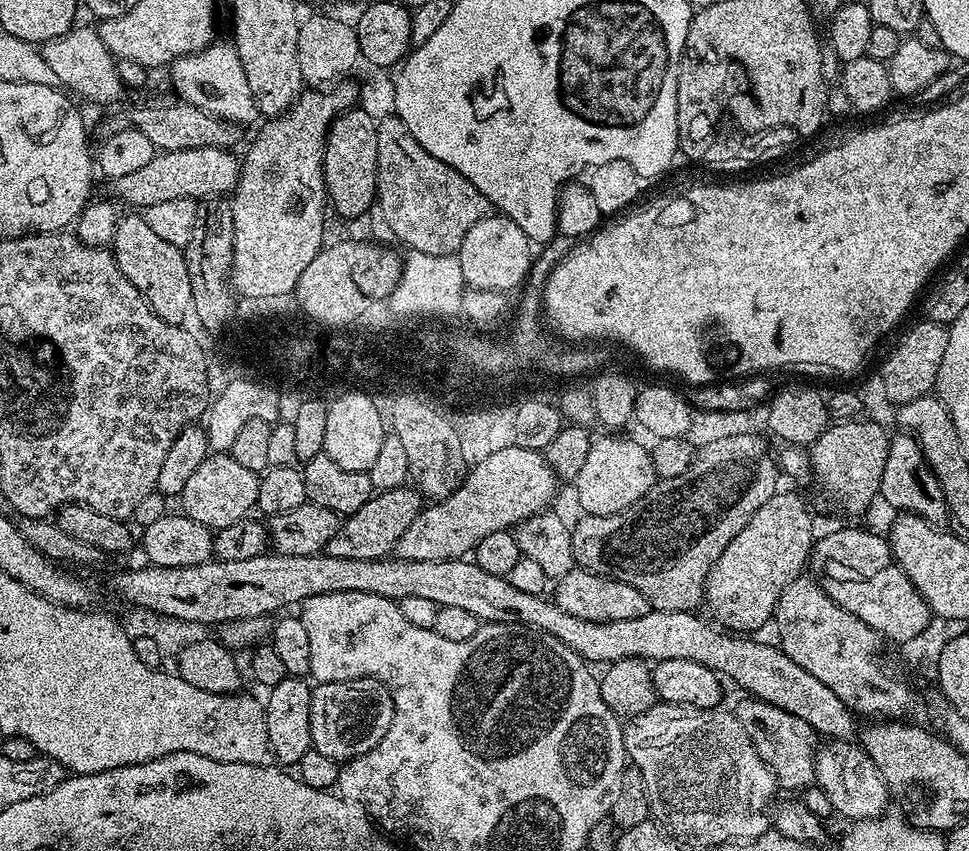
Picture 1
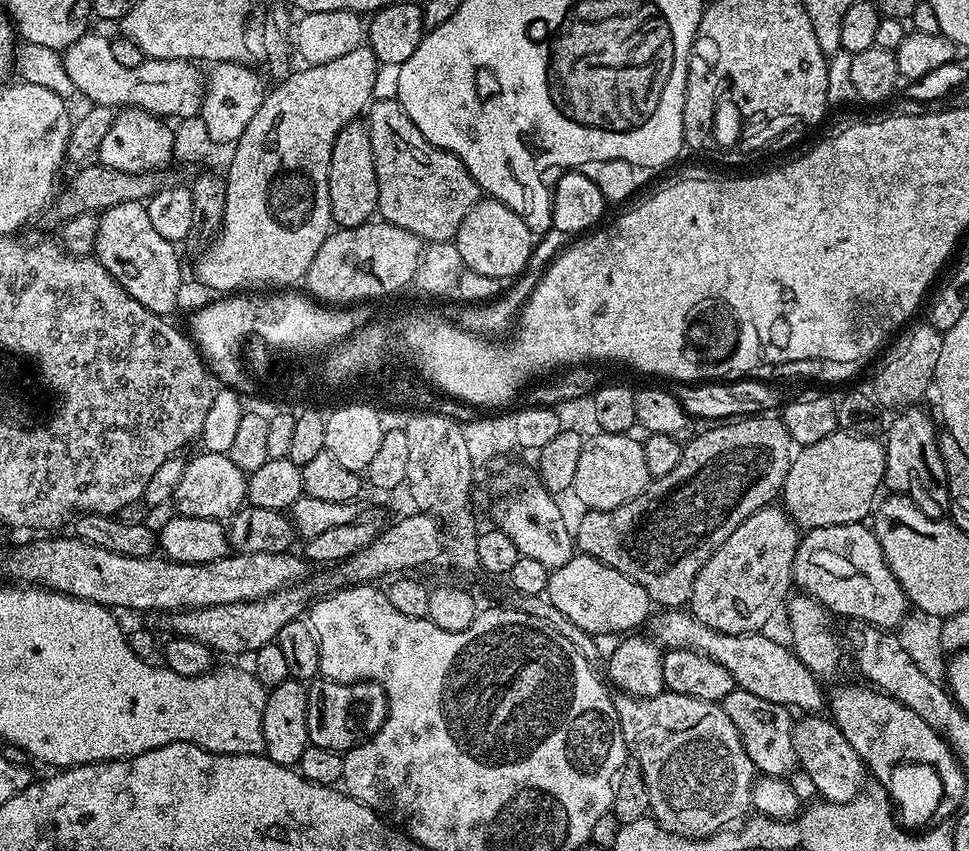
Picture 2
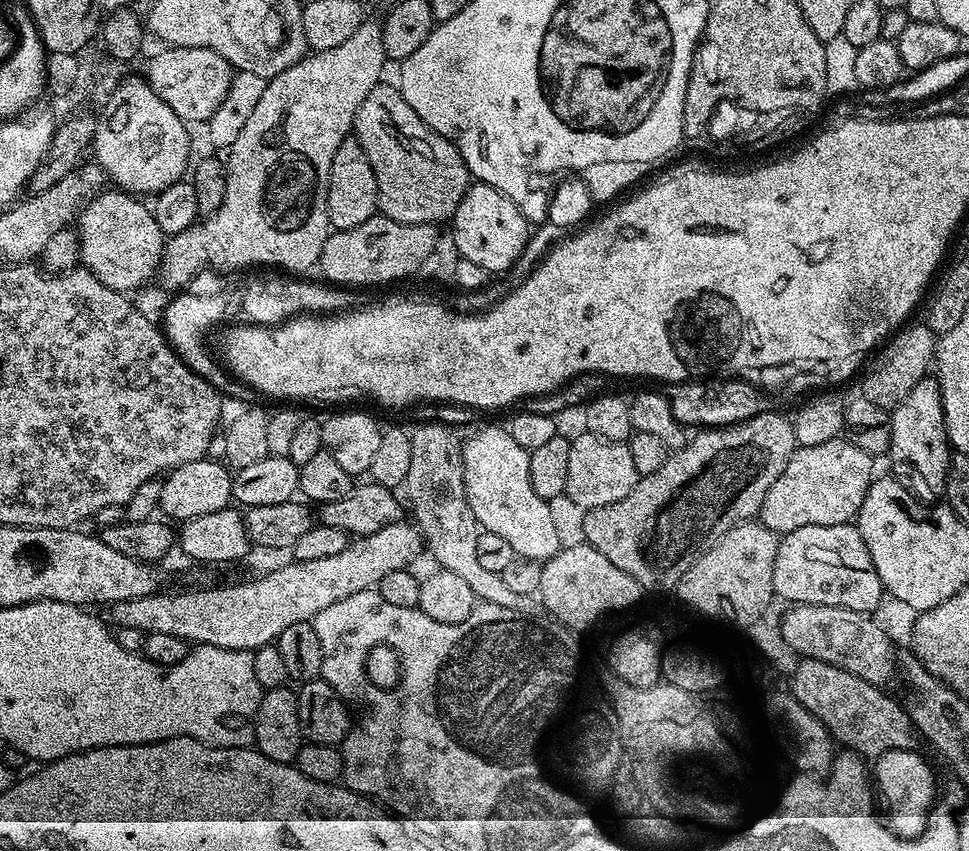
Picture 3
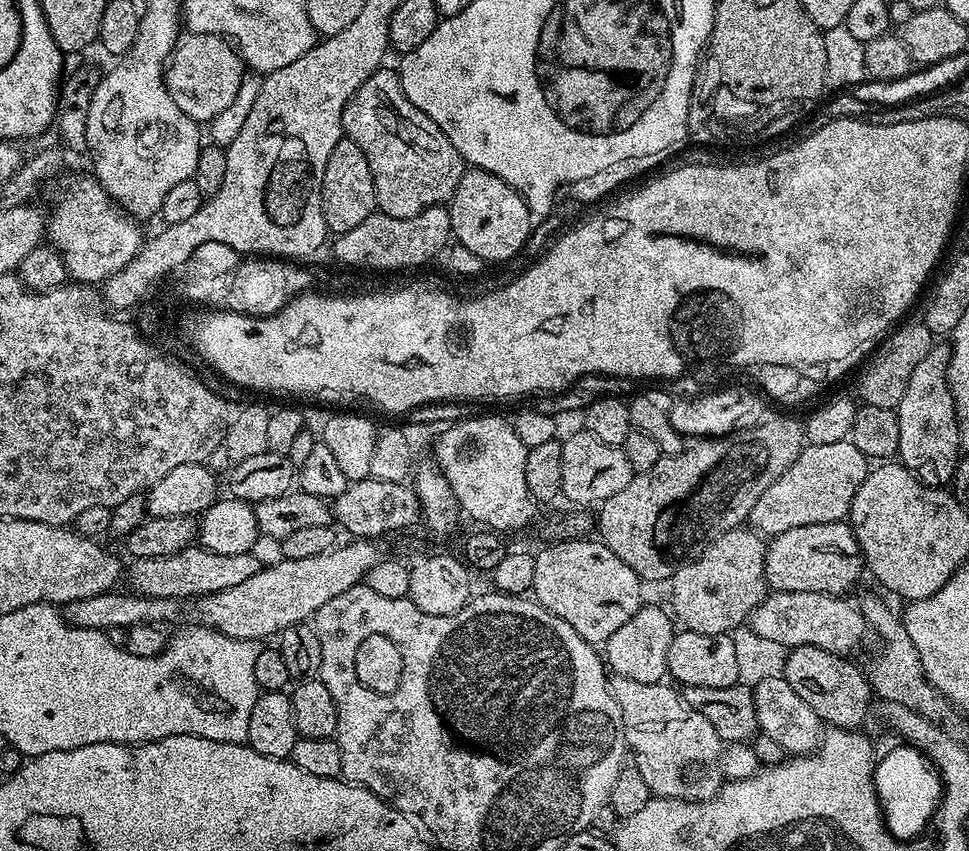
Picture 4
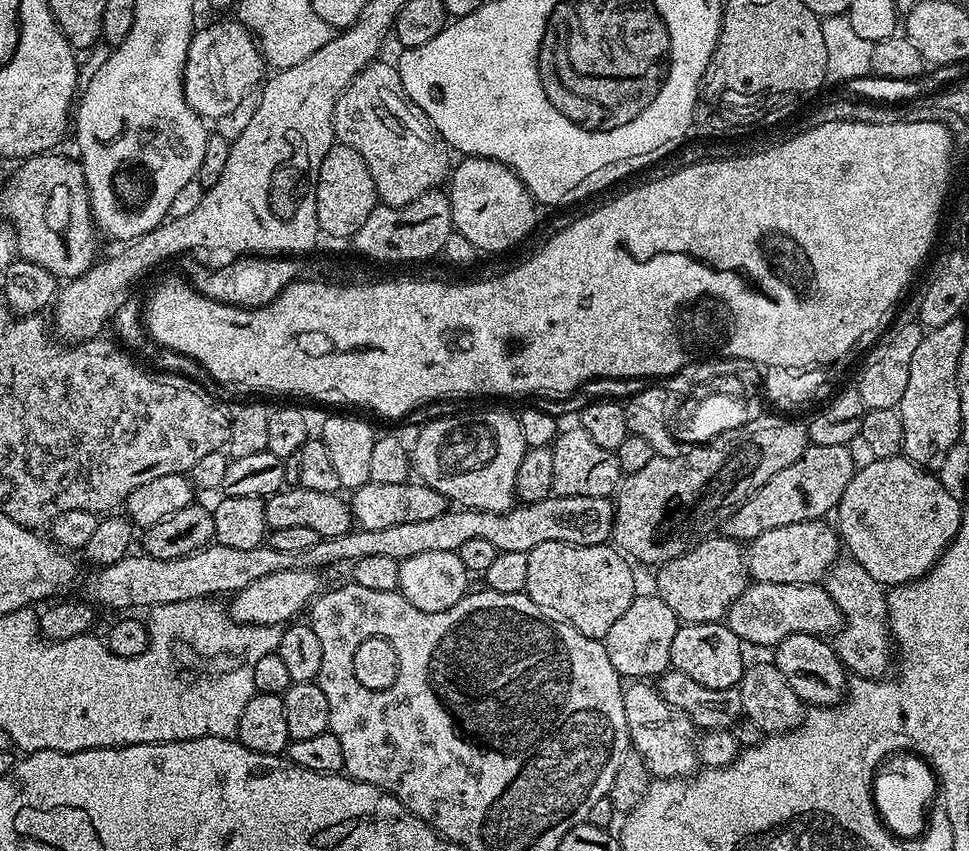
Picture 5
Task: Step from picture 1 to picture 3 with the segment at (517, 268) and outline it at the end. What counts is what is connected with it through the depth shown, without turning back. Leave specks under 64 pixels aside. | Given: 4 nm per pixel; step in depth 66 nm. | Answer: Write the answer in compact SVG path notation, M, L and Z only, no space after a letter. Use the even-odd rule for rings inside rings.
M472 182L462 202L458 202L458 210L452 215L450 233L460 251L460 258L469 259L491 274L499 274L522 254L530 235L530 222L522 210L506 198L506 194L494 190L494 186L489 184Z

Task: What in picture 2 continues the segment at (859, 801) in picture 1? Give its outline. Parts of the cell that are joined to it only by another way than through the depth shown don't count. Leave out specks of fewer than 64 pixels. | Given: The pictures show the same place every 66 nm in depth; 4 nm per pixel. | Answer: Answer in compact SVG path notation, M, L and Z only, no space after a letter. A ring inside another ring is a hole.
M812 714L795 725L792 737L796 747L799 767L810 774L819 795L832 804L851 804L857 799L860 787L864 784L866 769L858 758L854 746L842 738L842 730L831 719L820 714Z

